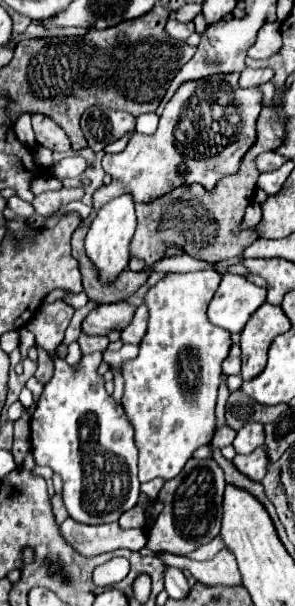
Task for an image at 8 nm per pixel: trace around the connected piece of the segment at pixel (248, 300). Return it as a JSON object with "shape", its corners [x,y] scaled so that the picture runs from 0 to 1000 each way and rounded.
{"shape":[[[759,452],[753,465],[705,505],[705,525],[719,535],[814,548],[861,512],[902,498],[902,475],[868,472],[834,455]]]}

